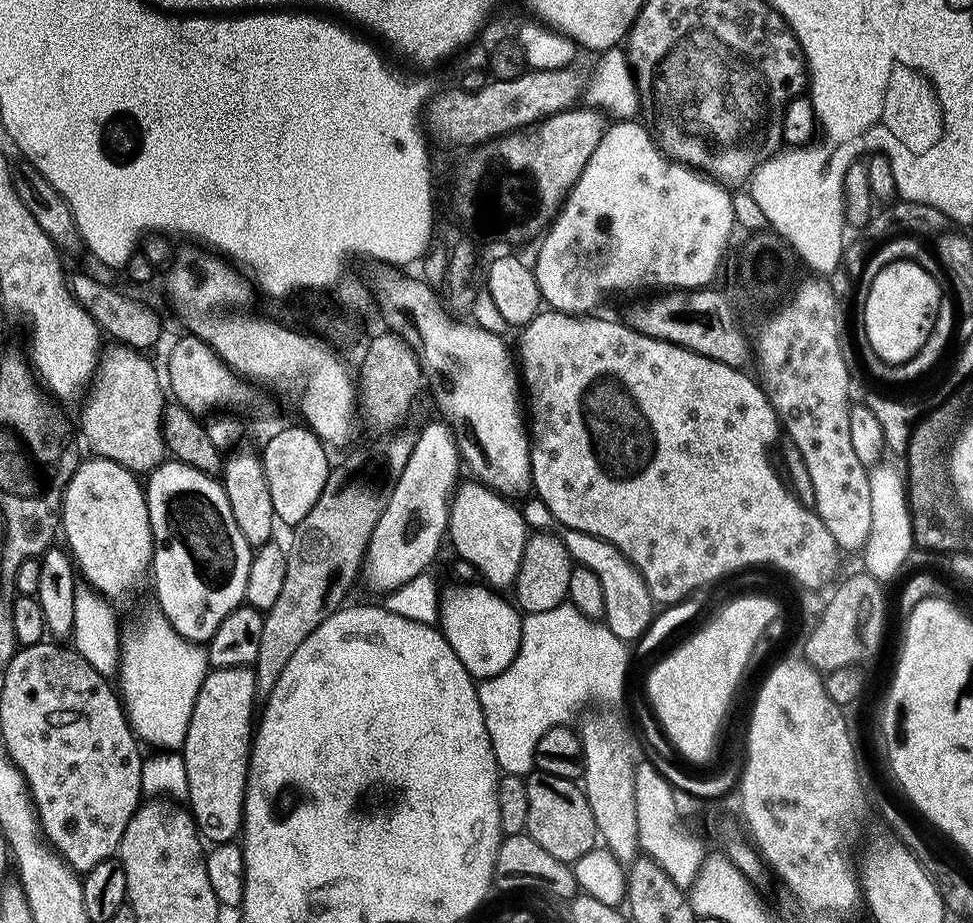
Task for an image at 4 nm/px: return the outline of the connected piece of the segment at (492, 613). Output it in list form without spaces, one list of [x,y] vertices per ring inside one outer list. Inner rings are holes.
[[[483,583],[450,584],[439,593],[438,627],[450,642],[454,654],[458,654],[462,666],[466,666],[473,678],[505,672],[520,649],[521,613],[511,603],[508,605],[499,591]]]

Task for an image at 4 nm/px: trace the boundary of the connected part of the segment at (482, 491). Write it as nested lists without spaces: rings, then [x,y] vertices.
[[[477,482],[457,483],[454,491],[454,499],[451,501],[449,510],[449,522],[447,539],[451,542],[452,548],[457,557],[469,560],[476,565],[476,571],[493,589],[504,590],[504,587],[511,585],[518,574],[518,566],[522,558],[524,541],[530,535],[529,525],[524,522],[523,511],[515,508],[511,499],[505,498],[490,487]]]

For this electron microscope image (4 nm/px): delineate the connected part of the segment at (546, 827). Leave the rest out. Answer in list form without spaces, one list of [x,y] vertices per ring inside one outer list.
[[[539,770],[533,771],[526,779],[526,794],[530,801],[530,810],[526,813],[526,835],[538,842],[541,853],[551,854],[569,866],[575,865],[582,854],[590,854],[590,850],[598,844],[594,816],[585,789],[580,786],[577,781]]]

